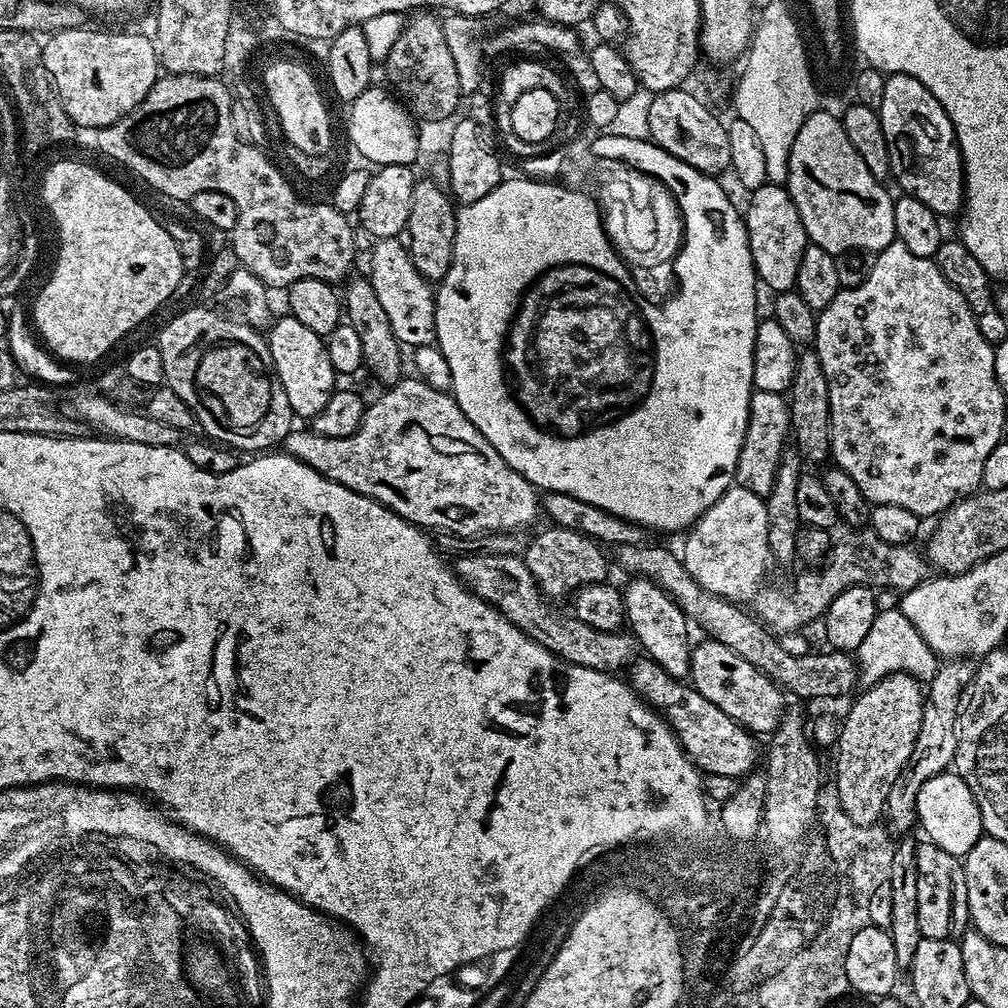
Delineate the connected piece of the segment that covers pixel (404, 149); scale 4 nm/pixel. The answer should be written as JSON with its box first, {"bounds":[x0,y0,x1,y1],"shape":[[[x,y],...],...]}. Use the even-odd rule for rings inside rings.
{"bounds":[348,87,418,166],"shape":[[[369,87],[349,105],[348,136],[357,152],[374,166],[416,163],[418,128],[411,113],[387,89]]]}

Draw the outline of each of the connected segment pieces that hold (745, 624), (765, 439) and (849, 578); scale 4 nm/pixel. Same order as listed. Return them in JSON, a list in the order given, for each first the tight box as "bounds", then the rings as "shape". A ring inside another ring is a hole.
[{"bounds":[614,542,858,698],"shape":[[[645,542],[619,546],[614,560],[620,563],[629,577],[644,576],[654,582],[675,602],[693,625],[704,631],[703,635],[710,640],[722,642],[722,646],[730,646],[734,654],[745,658],[752,666],[770,676],[771,680],[800,698],[834,698],[848,693],[854,682],[857,683],[858,671],[855,659],[843,650],[827,650],[822,654],[798,654],[784,649],[781,641],[751,613],[746,614],[736,602],[722,600],[702,590],[690,572],[686,570],[684,561],[668,548],[659,548],[656,544]]]},{"bounds":[735,391,790,497],"shape":[[[753,391],[750,398],[750,414],[746,426],[746,438],[738,454],[735,483],[759,496],[768,497],[774,486],[774,474],[778,474],[778,462],[790,440],[789,401],[778,392]]]},{"bounds":[754,530,930,634],"shape":[[[852,530],[849,536],[838,539],[828,549],[817,572],[804,572],[792,588],[761,587],[754,597],[755,615],[773,633],[792,634],[799,628],[807,626],[811,620],[819,621],[827,612],[830,602],[842,594],[842,590],[862,586],[873,590],[888,589],[898,593],[914,590],[922,581],[929,579],[930,565],[923,555],[915,552],[915,547],[903,544],[890,546],[890,542],[882,542],[878,534],[871,530]]]}]

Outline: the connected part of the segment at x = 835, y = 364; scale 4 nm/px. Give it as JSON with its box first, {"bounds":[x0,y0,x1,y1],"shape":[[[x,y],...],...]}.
{"bounds":[814,239,1006,518],"shape":[[[898,239],[875,253],[866,282],[853,288],[841,288],[834,302],[830,302],[830,306],[823,308],[817,315],[814,349],[829,386],[831,459],[835,467],[846,470],[846,474],[854,478],[858,490],[862,490],[869,505],[902,506],[905,510],[914,510],[914,514],[921,518],[936,518],[947,512],[957,500],[973,495],[981,487],[982,465],[986,463],[990,450],[994,450],[994,446],[998,446],[1005,435],[1002,418],[1006,414],[1006,393],[998,386],[998,378],[994,374],[994,345],[982,338],[966,298],[962,298],[962,294],[950,286],[942,270],[938,270],[935,259],[912,254]]]}

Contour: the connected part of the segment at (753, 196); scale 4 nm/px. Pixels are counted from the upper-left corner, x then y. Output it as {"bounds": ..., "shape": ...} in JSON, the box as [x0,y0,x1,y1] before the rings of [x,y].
{"bounds":[743,182,810,293],"shape":[[[771,182],[754,189],[748,196],[748,212],[743,213],[748,231],[748,245],[756,274],[761,285],[772,288],[773,293],[795,289],[798,278],[798,262],[802,262],[804,247],[810,241],[802,226],[802,218],[790,198],[787,187]]]}

